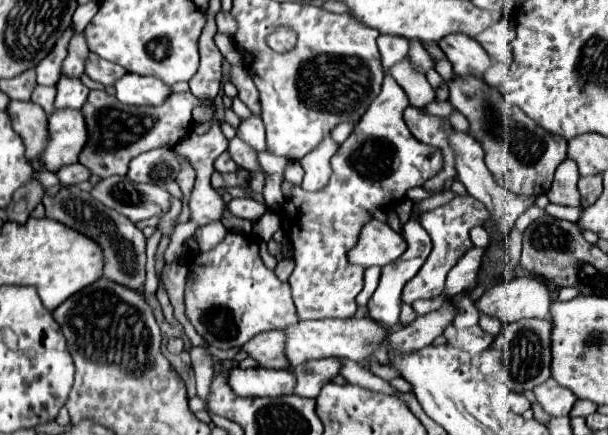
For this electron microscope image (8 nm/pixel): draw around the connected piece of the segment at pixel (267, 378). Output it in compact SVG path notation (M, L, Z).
M234 368L228 382L238 396L280 396L294 392L296 374L274 368Z

